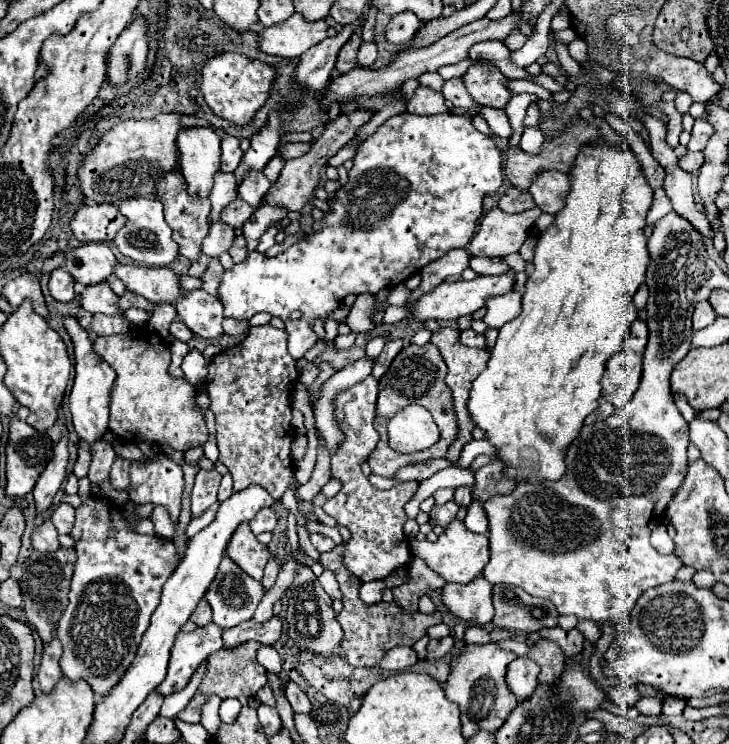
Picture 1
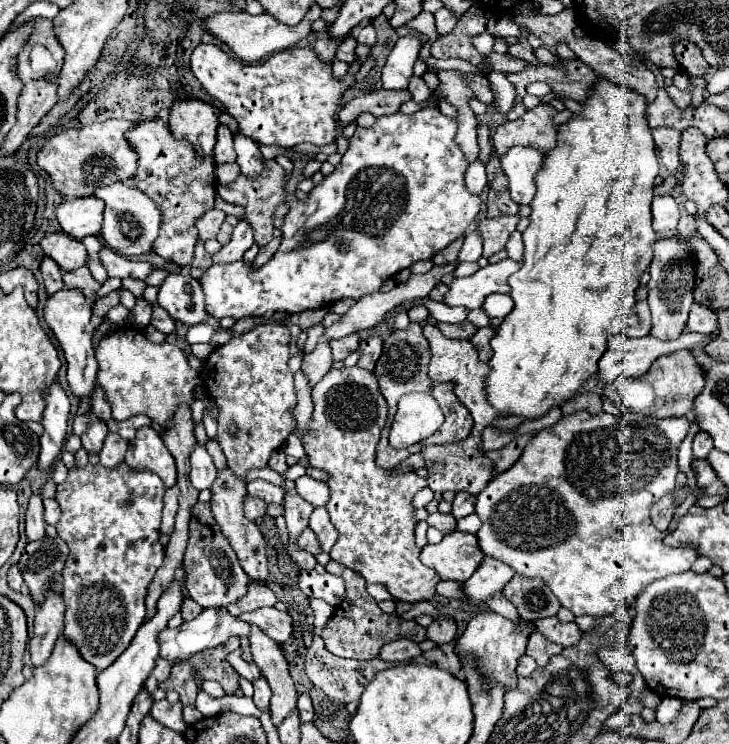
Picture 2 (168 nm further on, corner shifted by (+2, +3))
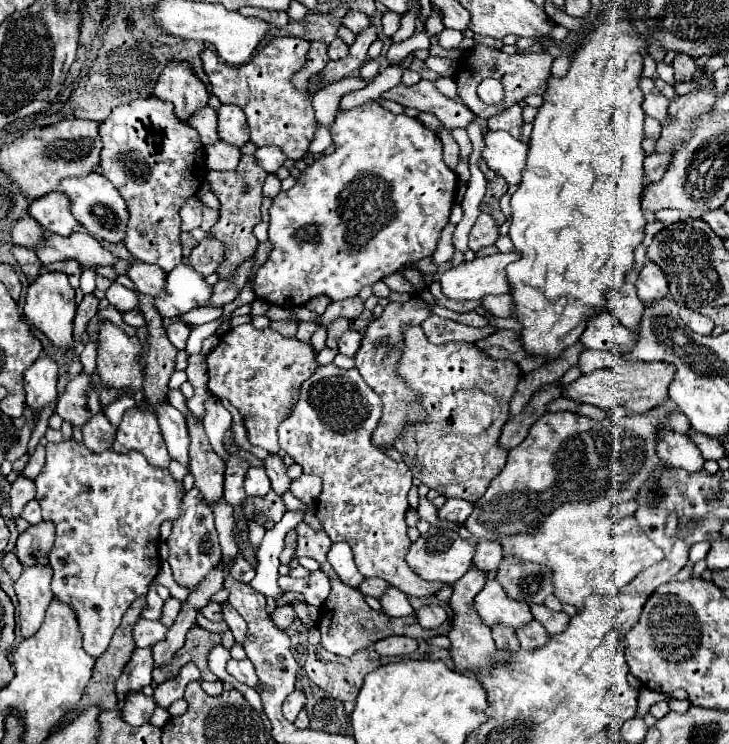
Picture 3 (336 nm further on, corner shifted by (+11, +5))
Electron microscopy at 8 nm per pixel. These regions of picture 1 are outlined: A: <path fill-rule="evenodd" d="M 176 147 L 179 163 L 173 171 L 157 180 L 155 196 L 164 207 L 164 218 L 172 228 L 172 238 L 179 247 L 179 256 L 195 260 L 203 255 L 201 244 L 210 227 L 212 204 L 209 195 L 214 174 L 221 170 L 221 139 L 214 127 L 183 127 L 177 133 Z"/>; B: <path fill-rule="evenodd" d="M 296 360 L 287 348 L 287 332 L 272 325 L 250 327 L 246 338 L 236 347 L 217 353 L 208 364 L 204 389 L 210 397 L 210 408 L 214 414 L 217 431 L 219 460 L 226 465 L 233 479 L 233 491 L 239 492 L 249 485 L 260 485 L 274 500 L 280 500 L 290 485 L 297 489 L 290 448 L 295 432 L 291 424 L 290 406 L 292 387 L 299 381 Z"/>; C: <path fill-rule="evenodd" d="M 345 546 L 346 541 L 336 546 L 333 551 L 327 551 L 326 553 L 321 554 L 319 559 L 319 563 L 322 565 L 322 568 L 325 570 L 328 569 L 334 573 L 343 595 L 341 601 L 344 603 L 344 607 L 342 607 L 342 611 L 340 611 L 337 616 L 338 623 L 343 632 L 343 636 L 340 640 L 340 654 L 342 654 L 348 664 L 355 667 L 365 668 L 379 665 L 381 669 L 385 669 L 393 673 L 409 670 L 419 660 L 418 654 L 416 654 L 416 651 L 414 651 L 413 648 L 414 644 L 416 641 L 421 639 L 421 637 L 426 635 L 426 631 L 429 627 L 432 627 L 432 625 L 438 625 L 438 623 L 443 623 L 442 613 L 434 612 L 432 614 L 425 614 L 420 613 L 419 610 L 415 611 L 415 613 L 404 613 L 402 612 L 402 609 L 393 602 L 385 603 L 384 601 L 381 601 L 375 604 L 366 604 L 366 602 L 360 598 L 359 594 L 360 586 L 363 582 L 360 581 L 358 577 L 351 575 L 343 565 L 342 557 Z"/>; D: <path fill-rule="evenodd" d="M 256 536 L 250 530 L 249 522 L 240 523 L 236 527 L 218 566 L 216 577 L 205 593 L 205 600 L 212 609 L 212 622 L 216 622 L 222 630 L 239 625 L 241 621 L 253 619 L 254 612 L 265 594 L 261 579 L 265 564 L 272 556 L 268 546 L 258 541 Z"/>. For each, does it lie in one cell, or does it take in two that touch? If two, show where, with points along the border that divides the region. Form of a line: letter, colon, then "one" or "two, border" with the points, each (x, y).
A: two, border (179, 161), (181, 175), (185, 179), (187, 190), (191, 193), (208, 197)
B: one
C: two, border (412, 647), (398, 645), (391, 648), (380, 659), (379, 664)
D: two, border (225, 554), (246, 573), (260, 581)

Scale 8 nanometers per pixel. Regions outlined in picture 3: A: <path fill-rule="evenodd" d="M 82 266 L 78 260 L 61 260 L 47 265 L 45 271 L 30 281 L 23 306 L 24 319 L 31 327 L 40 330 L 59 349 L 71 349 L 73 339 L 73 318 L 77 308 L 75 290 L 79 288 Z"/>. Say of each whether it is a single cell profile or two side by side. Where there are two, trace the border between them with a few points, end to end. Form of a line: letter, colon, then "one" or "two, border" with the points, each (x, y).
A: two, border (45, 270), (61, 271), (67, 277), (68, 283), (74, 290)

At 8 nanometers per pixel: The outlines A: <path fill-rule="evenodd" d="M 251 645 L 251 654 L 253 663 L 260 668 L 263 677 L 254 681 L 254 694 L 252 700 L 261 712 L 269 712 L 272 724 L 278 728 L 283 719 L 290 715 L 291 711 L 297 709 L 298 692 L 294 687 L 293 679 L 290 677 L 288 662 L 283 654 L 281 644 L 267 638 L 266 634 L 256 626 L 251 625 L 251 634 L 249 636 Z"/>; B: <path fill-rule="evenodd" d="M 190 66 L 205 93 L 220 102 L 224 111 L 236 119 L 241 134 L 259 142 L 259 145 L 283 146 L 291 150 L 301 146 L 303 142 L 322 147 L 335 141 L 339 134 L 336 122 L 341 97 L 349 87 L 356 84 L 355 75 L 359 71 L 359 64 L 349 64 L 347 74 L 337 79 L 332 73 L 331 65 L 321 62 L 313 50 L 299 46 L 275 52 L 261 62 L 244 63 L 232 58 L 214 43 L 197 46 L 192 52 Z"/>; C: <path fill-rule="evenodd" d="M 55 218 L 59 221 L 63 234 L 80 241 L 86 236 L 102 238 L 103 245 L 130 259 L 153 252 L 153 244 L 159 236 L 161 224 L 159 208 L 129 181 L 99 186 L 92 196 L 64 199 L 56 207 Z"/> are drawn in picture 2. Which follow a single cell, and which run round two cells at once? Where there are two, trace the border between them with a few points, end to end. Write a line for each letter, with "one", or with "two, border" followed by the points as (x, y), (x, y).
A: two, border (263, 676), (268, 682), (271, 692), (269, 711)
B: one
C: two, border (93, 195), (97, 196), (104, 203), (99, 236)

